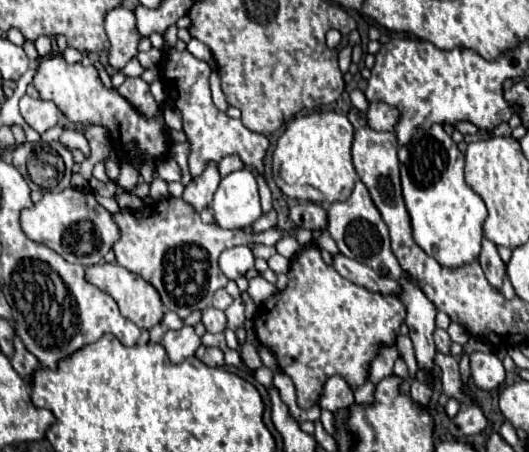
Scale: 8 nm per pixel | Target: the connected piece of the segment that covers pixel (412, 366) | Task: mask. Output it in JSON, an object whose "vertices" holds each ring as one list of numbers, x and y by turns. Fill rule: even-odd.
{"vertices":[[399,335,397,337,397,349,399,349,399,355,407,361,409,365,409,371,417,371,417,363,415,363,415,355,413,355,413,343,407,335]]}

